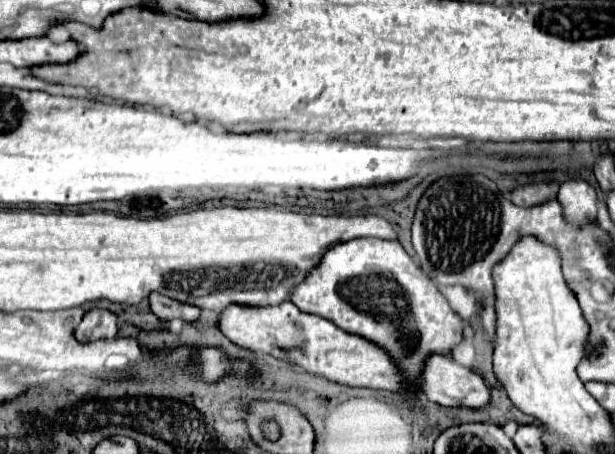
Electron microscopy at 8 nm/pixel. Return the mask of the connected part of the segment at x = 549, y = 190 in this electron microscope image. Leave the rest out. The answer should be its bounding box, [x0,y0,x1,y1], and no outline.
[511,182,557,206]

